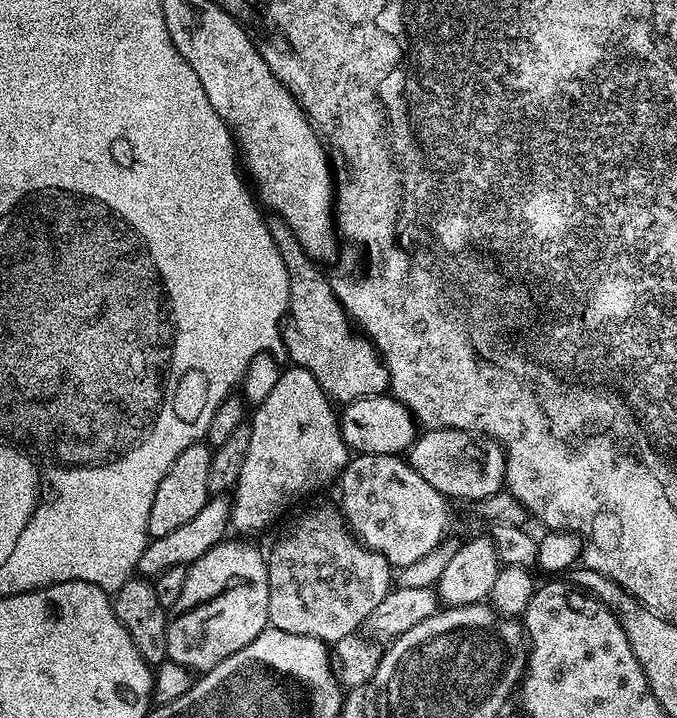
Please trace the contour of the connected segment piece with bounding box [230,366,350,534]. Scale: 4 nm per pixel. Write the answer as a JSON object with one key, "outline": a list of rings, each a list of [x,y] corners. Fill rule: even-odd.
{"outline":[[[288,366],[273,382],[256,413],[250,416],[250,450],[232,500],[233,533],[248,534],[244,532],[270,527],[272,519],[295,500],[326,487],[341,475],[349,462],[350,449],[340,437],[338,412],[332,407],[333,401],[310,370]]]}

